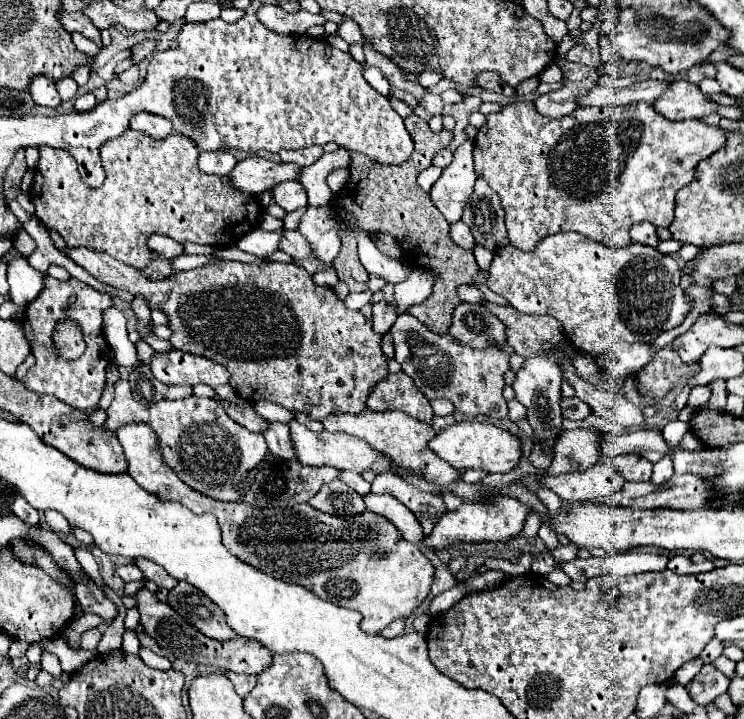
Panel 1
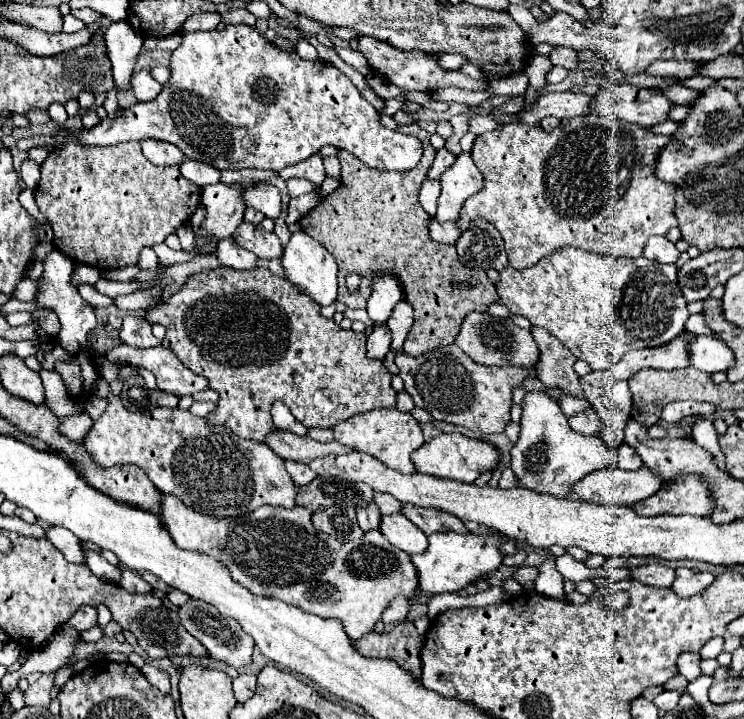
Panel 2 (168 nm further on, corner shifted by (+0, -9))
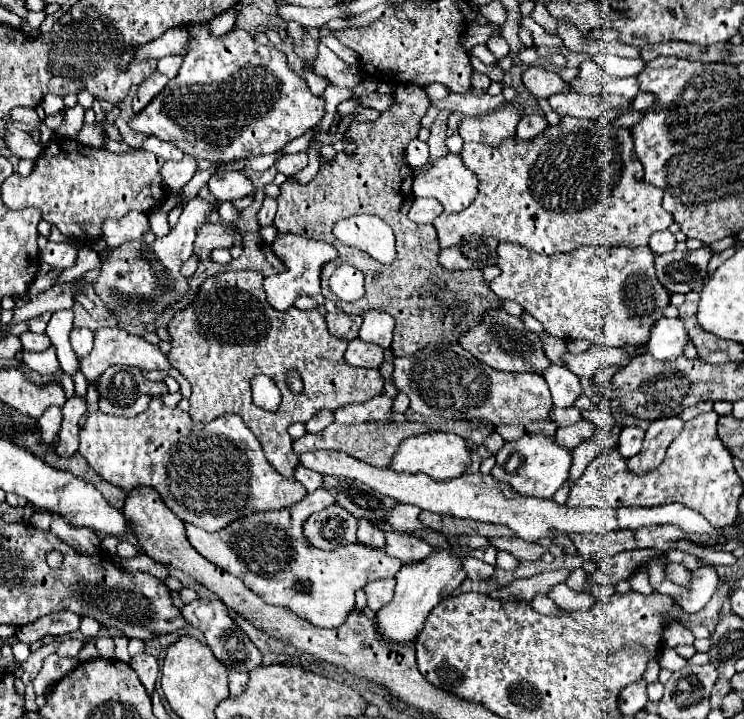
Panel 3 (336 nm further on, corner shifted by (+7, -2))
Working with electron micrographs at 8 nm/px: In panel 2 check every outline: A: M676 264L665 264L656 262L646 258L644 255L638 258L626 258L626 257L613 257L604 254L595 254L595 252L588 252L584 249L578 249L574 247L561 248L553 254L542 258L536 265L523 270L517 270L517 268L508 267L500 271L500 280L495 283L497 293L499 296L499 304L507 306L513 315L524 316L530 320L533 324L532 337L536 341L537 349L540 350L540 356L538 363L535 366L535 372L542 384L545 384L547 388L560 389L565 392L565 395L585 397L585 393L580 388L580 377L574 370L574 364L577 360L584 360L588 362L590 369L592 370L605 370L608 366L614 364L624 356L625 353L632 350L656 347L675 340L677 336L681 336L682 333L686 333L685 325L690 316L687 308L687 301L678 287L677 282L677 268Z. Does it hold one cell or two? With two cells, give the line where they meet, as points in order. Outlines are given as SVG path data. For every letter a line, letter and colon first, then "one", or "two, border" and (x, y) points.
A: two, border (533, 327), (538, 326), (549, 331), (577, 359)

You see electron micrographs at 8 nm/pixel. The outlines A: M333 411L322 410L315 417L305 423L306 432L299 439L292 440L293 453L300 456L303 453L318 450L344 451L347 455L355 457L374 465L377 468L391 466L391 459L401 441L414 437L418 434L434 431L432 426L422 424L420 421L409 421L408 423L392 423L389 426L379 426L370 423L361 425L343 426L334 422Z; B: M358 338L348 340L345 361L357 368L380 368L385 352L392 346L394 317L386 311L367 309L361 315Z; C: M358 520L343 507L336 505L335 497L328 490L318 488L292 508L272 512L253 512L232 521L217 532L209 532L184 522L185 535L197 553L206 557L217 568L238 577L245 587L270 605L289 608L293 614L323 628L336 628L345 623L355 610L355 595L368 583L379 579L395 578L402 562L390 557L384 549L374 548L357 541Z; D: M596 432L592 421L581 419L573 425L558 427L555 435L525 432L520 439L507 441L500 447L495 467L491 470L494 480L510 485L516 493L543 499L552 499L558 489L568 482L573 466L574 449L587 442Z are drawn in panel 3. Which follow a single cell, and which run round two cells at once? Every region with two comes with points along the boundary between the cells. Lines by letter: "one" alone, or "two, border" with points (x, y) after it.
A: two, border (333, 422), (320, 431), (306, 432)
B: two, border (358, 338), (376, 343), (386, 351)
C: two, border (335, 504), (313, 512), (304, 521), (305, 538), (314, 546), (327, 550), (356, 540)
D: two, border (554, 435), (553, 439), (557, 443), (573, 450)

